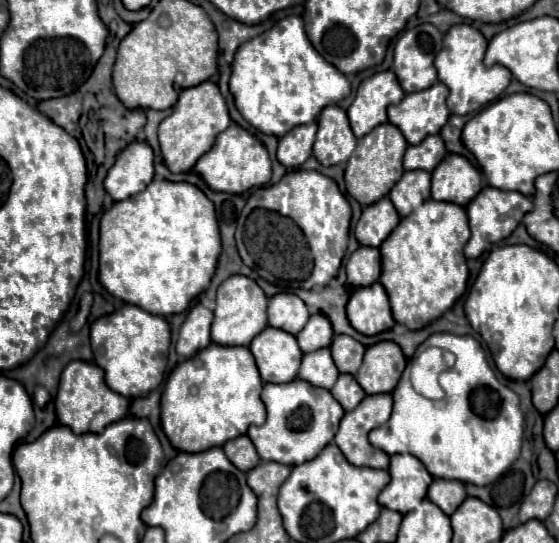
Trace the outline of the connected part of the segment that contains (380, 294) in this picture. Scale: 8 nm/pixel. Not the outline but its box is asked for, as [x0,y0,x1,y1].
[346,282,396,336]

